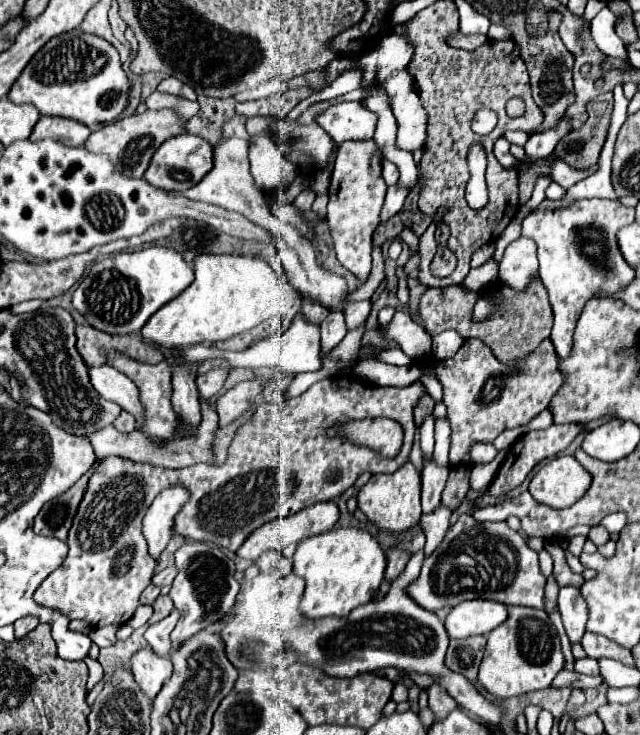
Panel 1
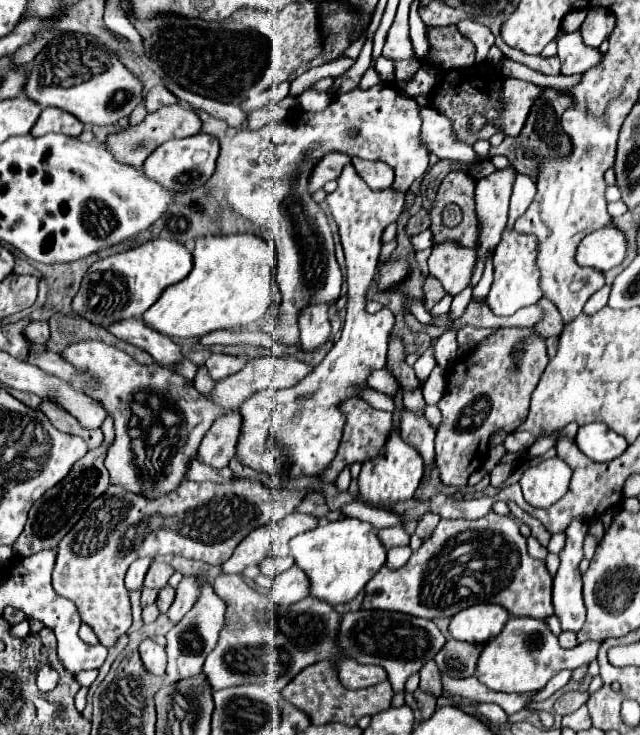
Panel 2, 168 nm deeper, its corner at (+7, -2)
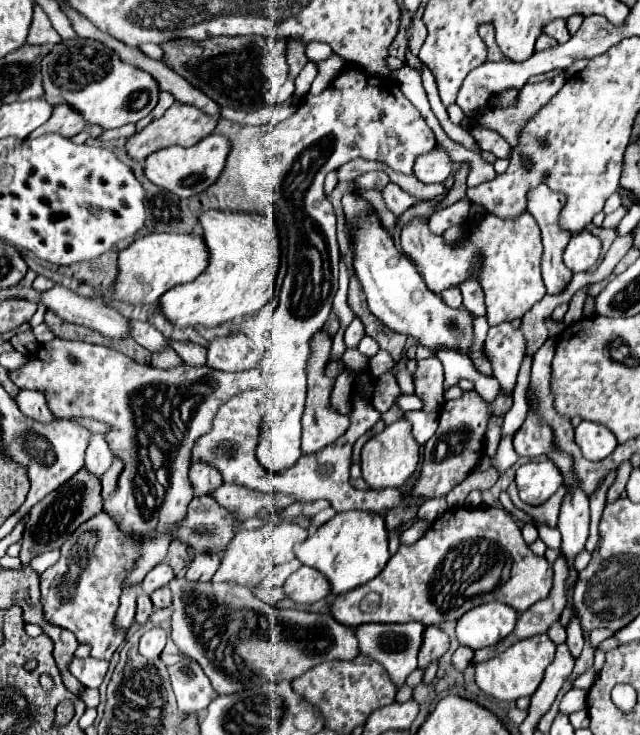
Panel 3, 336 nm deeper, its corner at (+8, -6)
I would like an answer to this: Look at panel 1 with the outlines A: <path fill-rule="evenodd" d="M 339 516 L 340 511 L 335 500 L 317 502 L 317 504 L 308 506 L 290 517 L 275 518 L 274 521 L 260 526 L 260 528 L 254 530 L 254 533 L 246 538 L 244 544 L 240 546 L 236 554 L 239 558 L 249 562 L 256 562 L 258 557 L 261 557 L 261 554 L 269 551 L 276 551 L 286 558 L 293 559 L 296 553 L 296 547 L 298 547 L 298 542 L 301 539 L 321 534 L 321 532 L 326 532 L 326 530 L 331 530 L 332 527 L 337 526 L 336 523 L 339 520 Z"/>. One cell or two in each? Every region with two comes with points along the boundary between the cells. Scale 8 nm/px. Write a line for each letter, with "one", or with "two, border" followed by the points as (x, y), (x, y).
A: one

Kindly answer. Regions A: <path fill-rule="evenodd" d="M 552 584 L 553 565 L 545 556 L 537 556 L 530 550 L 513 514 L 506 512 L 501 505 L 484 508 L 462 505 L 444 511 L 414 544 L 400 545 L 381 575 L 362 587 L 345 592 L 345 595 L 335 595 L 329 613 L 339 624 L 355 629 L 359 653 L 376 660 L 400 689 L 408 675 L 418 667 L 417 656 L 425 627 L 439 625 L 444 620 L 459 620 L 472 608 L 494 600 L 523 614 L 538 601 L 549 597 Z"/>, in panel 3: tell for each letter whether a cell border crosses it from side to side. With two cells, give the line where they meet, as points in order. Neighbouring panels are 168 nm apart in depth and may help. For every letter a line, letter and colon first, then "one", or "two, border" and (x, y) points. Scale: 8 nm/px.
A: two, border (425, 626), (418, 621), (410, 620), (397, 623), (366, 622), (361, 623), (355, 629)

